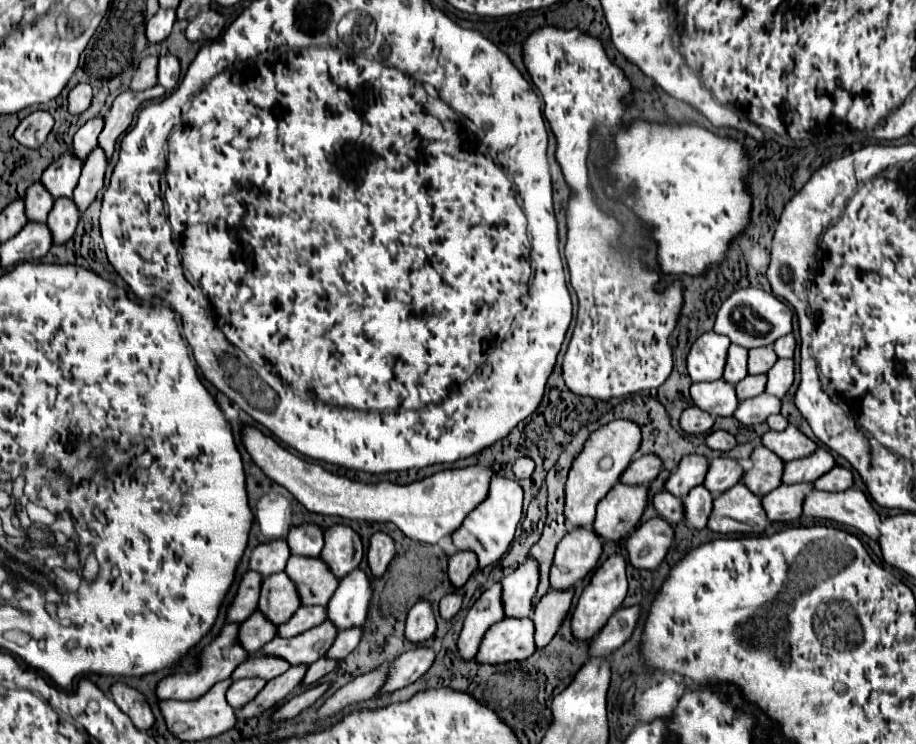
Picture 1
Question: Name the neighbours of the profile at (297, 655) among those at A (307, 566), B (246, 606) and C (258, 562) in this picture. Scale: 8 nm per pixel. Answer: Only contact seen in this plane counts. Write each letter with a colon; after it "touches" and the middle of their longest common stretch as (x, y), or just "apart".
A: apart
B: apart
C: apart

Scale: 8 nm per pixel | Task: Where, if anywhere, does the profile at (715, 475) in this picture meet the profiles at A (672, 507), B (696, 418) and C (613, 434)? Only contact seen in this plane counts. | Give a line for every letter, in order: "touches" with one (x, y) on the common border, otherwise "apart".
A: apart
B: apart
C: apart

